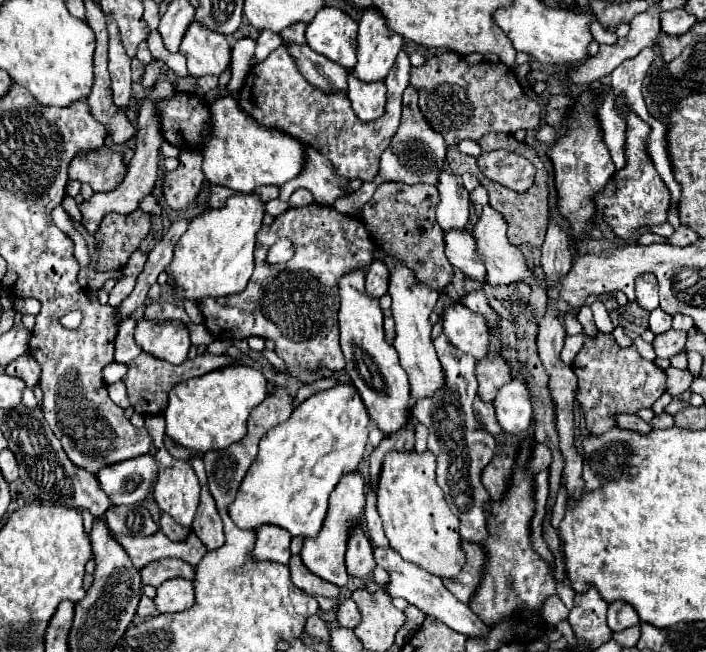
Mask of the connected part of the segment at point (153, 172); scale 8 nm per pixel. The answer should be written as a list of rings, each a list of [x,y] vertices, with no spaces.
[[[160,75],[152,87],[152,91],[144,97],[142,101],[142,107],[138,111],[138,131],[136,131],[136,153],[130,161],[130,169],[128,169],[128,175],[126,179],[120,183],[118,189],[114,189],[112,193],[94,193],[88,201],[84,201],[80,205],[80,213],[82,213],[82,227],[90,233],[94,233],[102,221],[104,215],[108,213],[130,213],[134,211],[142,197],[152,193],[152,187],[156,183],[156,177],[158,177],[158,153],[160,153],[160,145],[164,141],[162,137],[162,125],[160,125],[160,119],[156,115],[156,105],[154,101],[162,101],[166,97],[170,97],[174,91],[174,85],[170,83],[170,79],[166,79],[166,75]]]

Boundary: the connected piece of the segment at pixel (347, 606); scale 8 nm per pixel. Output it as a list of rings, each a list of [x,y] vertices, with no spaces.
[[[352,599],[340,601],[340,605],[336,607],[336,621],[340,627],[354,629],[354,623],[358,623],[358,609]]]

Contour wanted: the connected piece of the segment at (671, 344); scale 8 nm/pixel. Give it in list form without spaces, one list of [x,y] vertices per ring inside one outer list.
[[[670,329],[670,331],[662,333],[662,335],[656,335],[656,339],[652,341],[652,347],[654,347],[656,357],[670,359],[672,355],[676,355],[676,353],[680,353],[684,349],[684,343],[686,343],[686,333]]]

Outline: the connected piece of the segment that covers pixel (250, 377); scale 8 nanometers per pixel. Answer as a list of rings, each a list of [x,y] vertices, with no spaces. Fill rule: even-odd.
[[[246,365],[222,367],[202,377],[178,383],[168,393],[168,407],[164,411],[166,435],[200,453],[226,449],[246,435],[246,419],[250,411],[266,399],[266,385],[268,381],[262,371]]]

